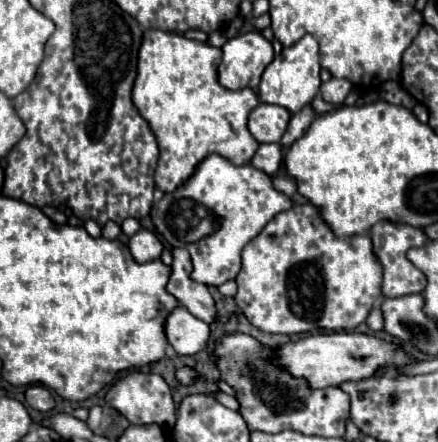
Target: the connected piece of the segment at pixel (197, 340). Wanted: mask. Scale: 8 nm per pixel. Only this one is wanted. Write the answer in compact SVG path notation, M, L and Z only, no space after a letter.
M179 305L167 315L165 337L179 355L195 355L207 345L209 325Z

